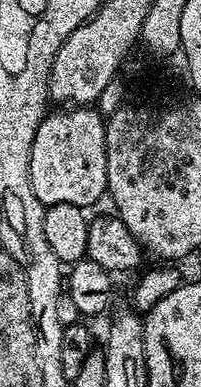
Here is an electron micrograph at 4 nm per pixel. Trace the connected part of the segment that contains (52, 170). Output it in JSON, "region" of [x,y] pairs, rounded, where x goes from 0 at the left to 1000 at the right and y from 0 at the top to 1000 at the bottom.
{"region":[[[313,276],[299,292],[239,289],[214,315],[184,328],[184,349],[164,364],[154,419],[144,421],[144,463],[164,483],[164,504],[199,532],[274,527],[383,530],[438,535],[468,519],[517,517],[532,499],[532,328],[517,295],[488,292],[473,276]]]}

